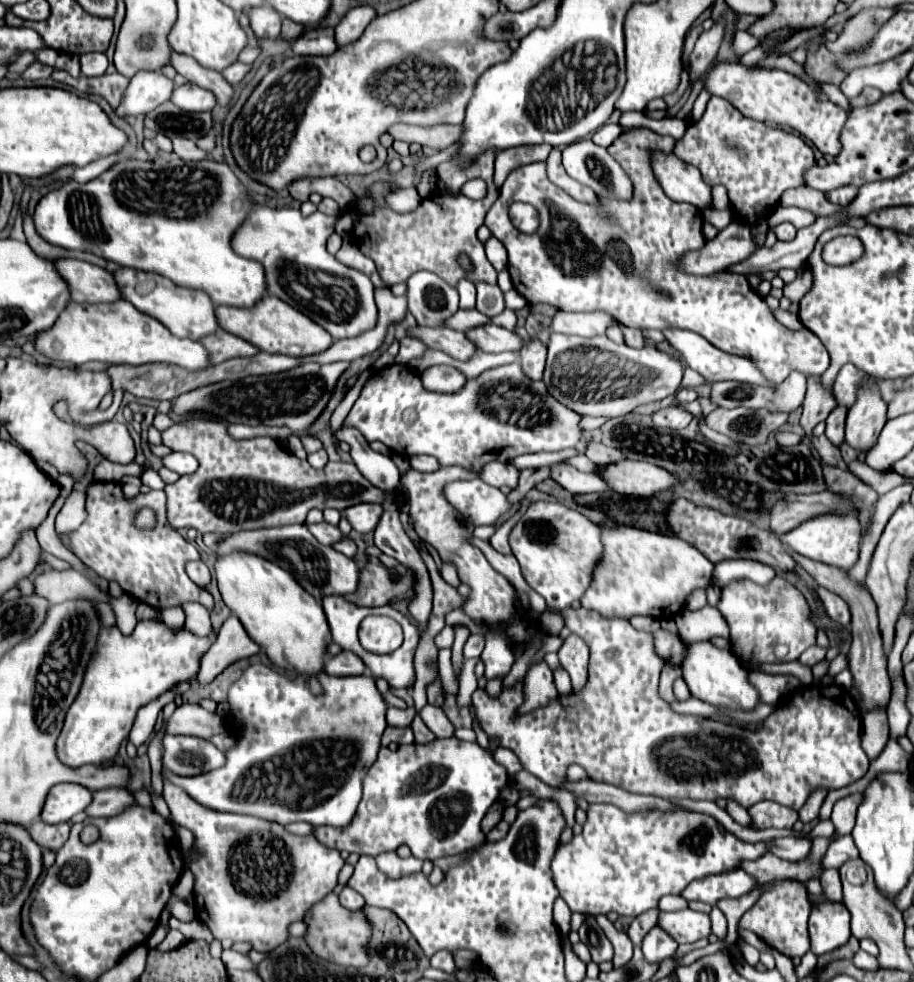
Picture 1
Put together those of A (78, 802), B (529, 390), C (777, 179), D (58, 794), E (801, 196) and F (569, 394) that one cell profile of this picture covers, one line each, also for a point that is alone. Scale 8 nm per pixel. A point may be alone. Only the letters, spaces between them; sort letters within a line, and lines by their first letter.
A D
B
C
E
F

